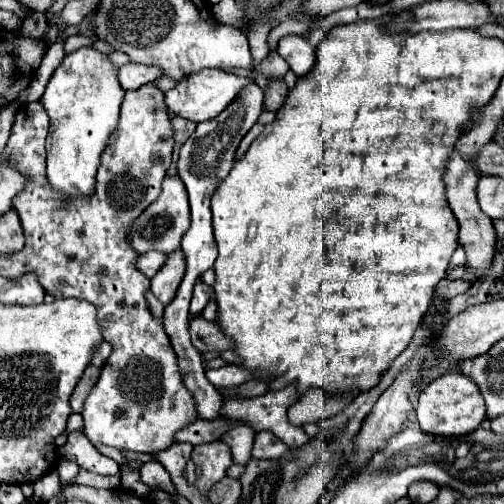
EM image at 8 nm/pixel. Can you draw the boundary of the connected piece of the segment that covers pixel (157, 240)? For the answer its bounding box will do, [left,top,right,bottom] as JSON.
[129,177,189,253]

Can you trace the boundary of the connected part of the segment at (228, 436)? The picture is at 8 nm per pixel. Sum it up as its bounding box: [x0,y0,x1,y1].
[221,425,255,465]

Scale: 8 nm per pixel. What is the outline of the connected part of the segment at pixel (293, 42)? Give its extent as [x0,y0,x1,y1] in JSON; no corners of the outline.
[277,35,315,75]

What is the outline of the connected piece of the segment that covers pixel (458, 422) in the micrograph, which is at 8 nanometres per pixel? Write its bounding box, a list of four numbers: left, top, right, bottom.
[417,373,485,437]

